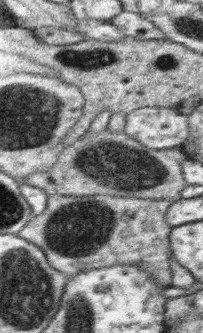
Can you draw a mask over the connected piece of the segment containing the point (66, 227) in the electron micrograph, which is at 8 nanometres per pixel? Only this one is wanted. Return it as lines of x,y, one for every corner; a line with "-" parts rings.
49,195
49,207
43,215
34,216
17,234
45,251
49,264
71,277
86,269
110,265
144,265
157,284
169,287
171,272
172,231
168,211
175,201
142,199
111,195

